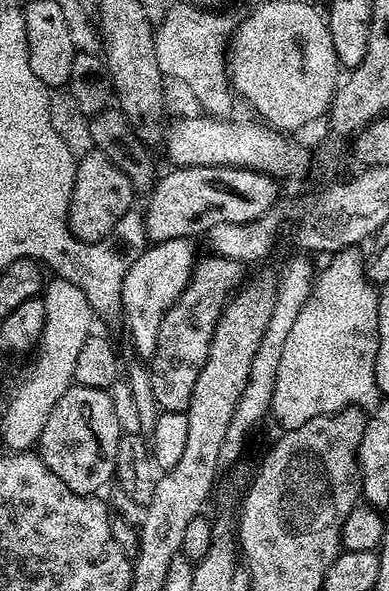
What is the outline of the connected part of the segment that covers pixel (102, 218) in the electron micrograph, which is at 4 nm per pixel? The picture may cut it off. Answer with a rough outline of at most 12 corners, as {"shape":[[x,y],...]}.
{"shape":[[94,147],[75,166],[67,225],[79,241],[114,234],[137,190]]}

